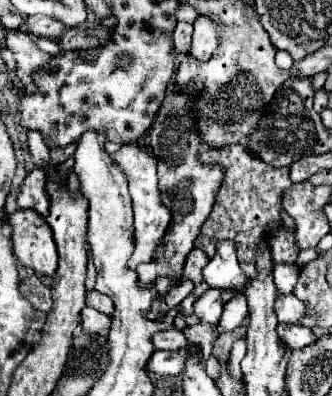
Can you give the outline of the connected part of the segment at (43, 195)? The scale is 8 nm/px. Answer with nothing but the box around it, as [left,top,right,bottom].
[17,168,49,218]

